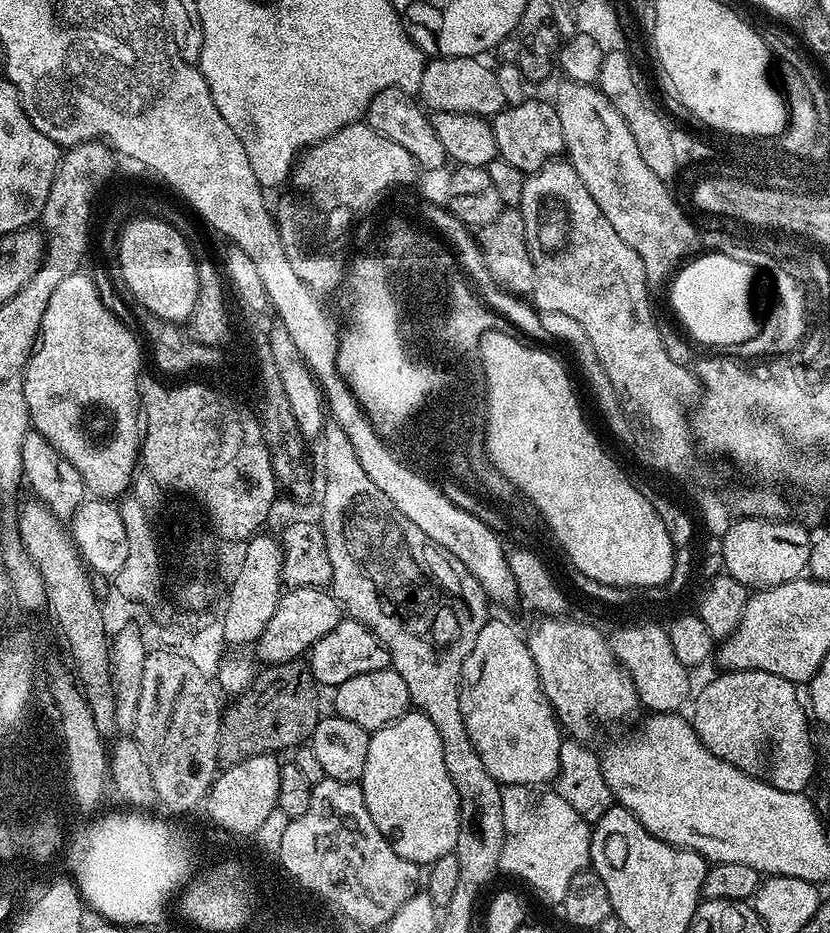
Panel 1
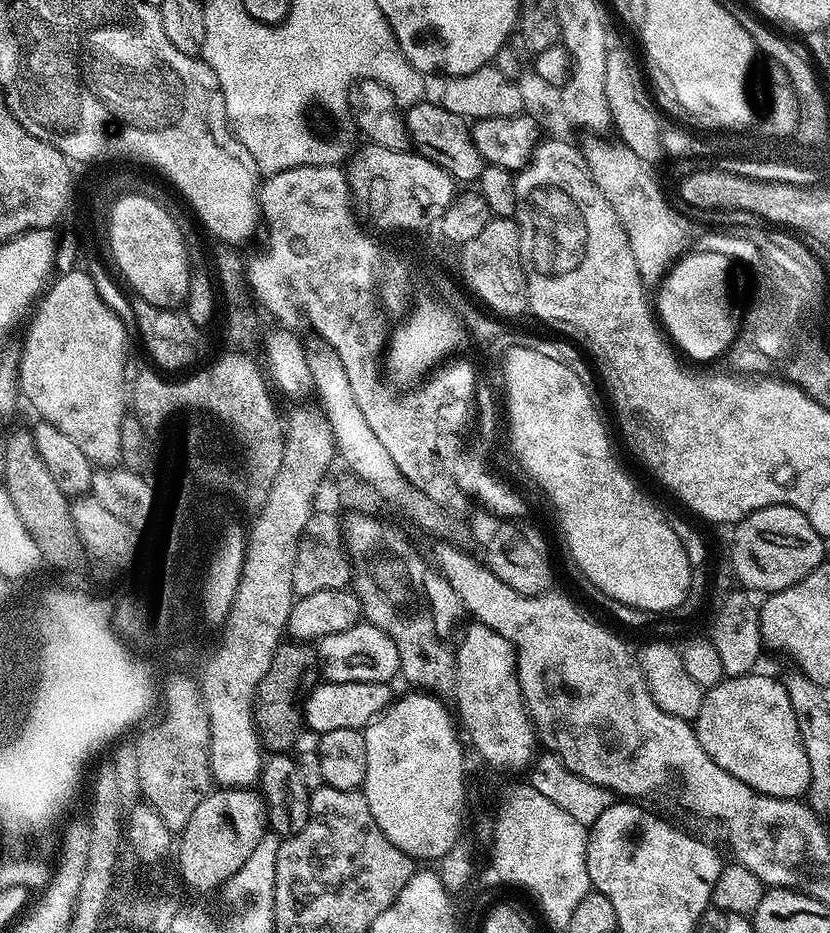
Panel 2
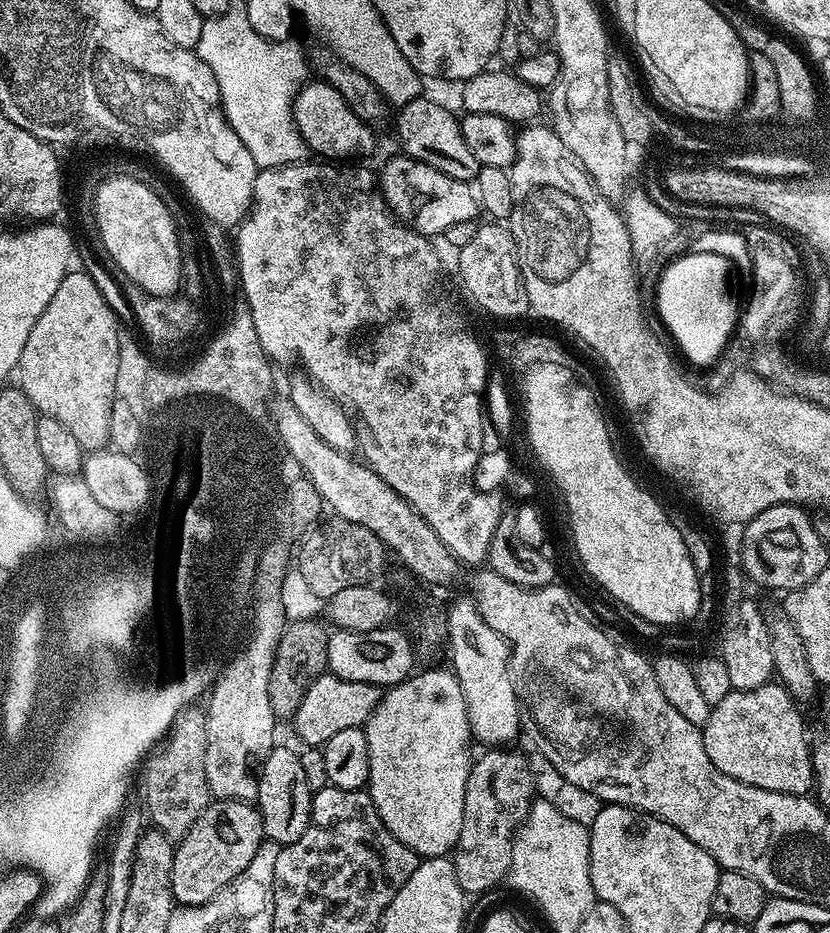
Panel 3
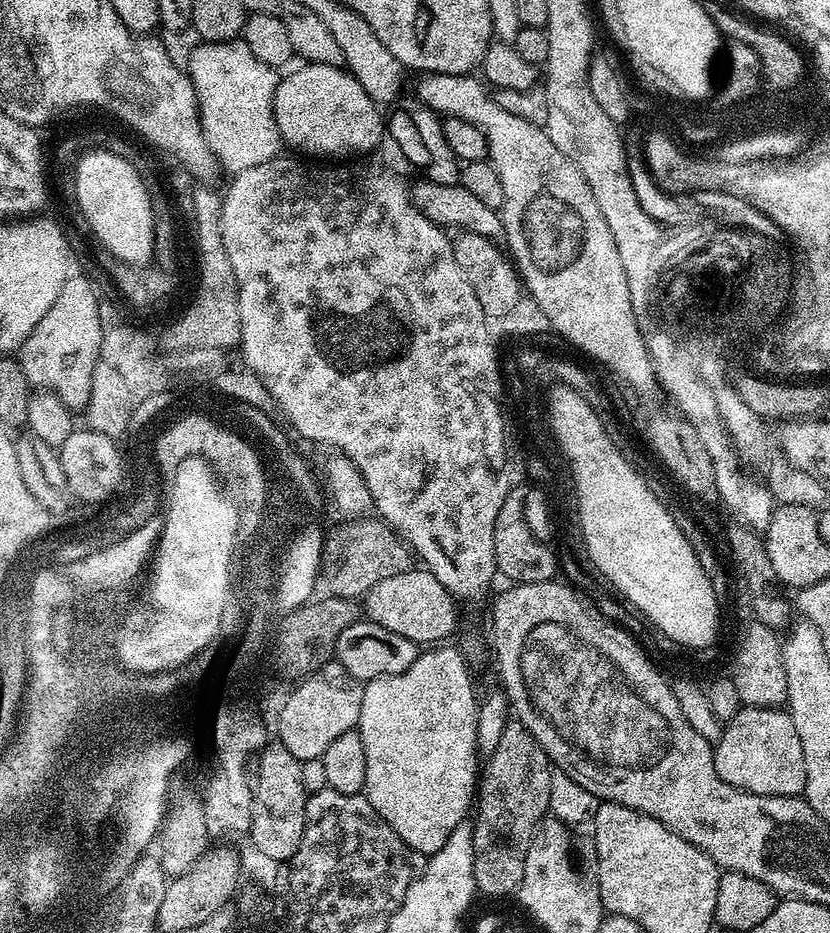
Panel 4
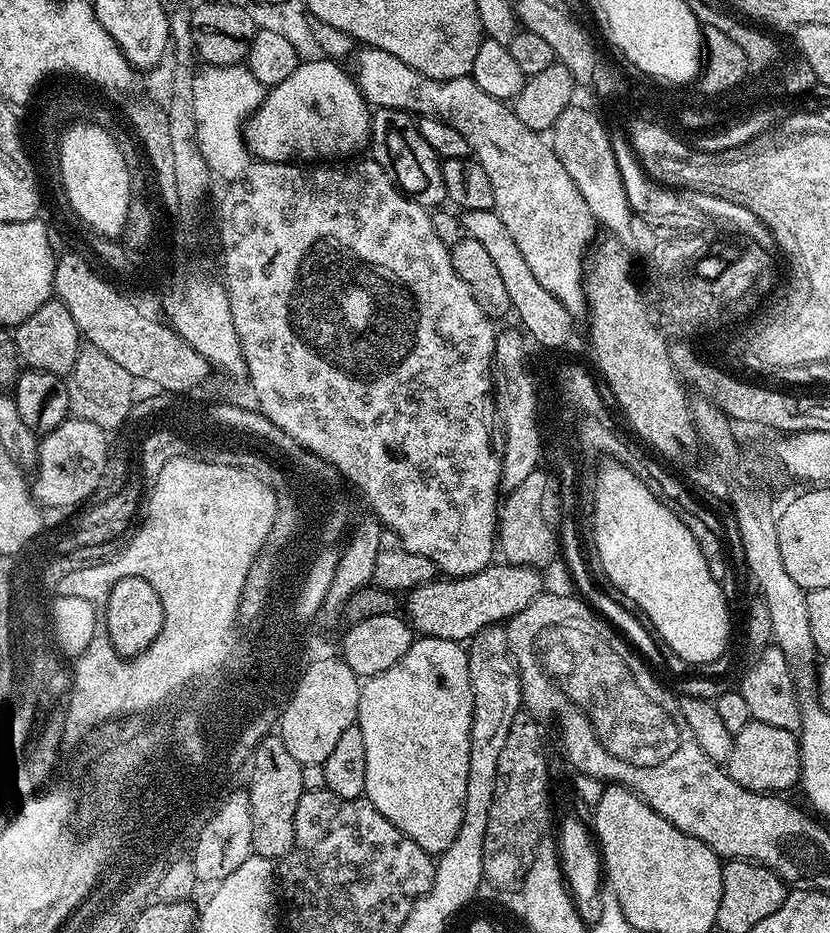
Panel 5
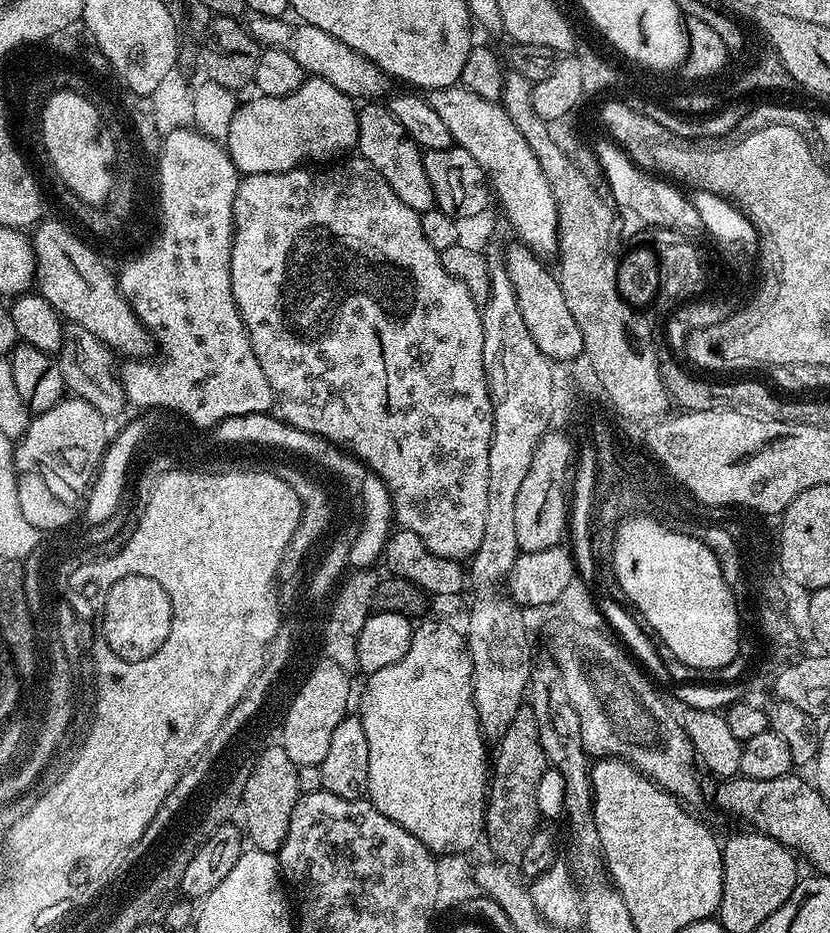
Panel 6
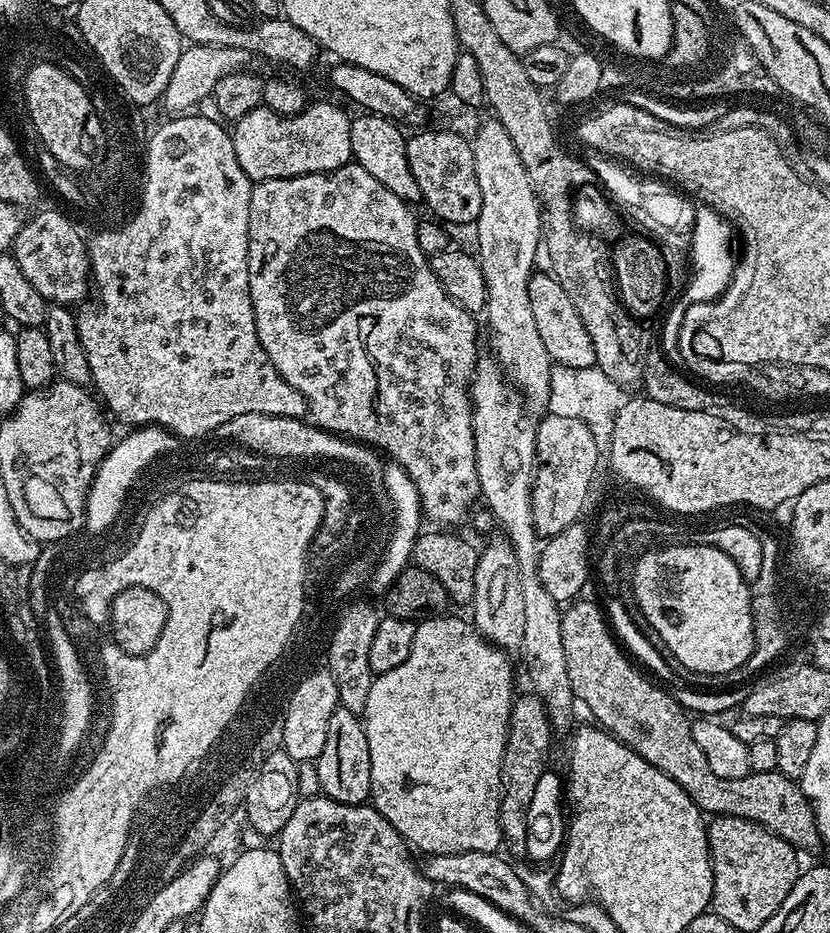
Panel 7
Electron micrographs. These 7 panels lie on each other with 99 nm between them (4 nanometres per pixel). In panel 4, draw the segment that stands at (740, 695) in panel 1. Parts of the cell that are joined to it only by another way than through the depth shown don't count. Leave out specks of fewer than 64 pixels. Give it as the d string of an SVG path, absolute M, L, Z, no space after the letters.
M741 707L740 712L724 724L724 733L714 744L712 761L714 770L718 770L718 778L743 792L753 792L759 796L800 796L806 786L806 762L802 758L802 742L798 742L798 730L794 730L794 722L783 707Z

